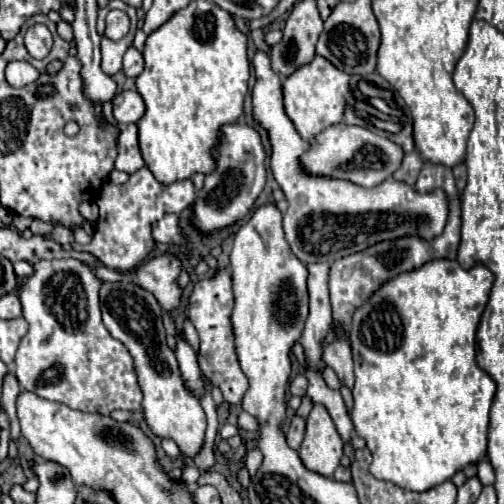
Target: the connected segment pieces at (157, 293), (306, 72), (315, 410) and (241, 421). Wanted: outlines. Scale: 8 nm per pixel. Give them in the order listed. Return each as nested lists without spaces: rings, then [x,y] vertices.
[[[162,253],[130,273],[120,273],[104,265],[94,265],[94,273],[102,281],[130,279],[138,287],[144,287],[148,293],[156,297],[156,301],[166,313],[172,313],[182,303],[182,287],[178,285],[180,271],[182,271],[182,261],[172,253]]]
[[[314,55],[310,63],[304,63],[304,67],[296,67],[296,71],[282,81],[286,115],[290,117],[302,139],[312,141],[314,135],[326,129],[328,125],[342,121],[346,105],[344,99],[348,95],[348,79],[348,73],[328,63],[328,59],[324,59],[322,55]]]
[[[314,405],[306,417],[306,437],[300,445],[300,459],[310,469],[324,477],[332,477],[340,465],[342,439],[324,407]]]
[[[242,411],[240,417],[238,417],[238,427],[244,429],[244,431],[256,431],[258,429],[258,421],[250,413]]]

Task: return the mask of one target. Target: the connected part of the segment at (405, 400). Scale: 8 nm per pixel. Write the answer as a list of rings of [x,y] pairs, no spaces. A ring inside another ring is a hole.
[[[434,259],[434,261],[424,263],[424,267],[418,267],[416,271],[406,271],[406,273],[400,273],[400,275],[388,279],[384,285],[380,285],[380,289],[364,305],[360,305],[354,311],[352,327],[350,327],[350,345],[352,345],[352,355],[354,355],[356,383],[352,389],[354,407],[352,407],[350,417],[352,417],[356,433],[360,437],[364,437],[366,447],[372,451],[374,461],[370,465],[370,473],[376,479],[392,481],[394,485],[398,485],[402,489],[410,489],[410,491],[426,491],[426,489],[432,489],[432,487],[452,479],[452,475],[456,471],[460,471],[462,467],[466,467],[470,463],[478,463],[482,459],[482,455],[486,453],[488,417],[490,417],[490,407],[492,407],[492,401],[496,395],[496,383],[476,363],[476,331],[478,331],[480,317],[488,303],[492,281],[494,281],[494,275],[480,263],[472,265],[470,269],[464,269],[456,259]]]

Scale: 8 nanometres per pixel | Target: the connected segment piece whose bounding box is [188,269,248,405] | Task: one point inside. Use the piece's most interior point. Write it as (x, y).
(211, 303)

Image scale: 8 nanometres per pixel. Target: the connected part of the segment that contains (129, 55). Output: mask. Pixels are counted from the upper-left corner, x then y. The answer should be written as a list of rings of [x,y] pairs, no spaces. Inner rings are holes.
[[[130,47],[124,55],[124,65],[122,65],[122,71],[126,77],[138,77],[144,69],[144,59],[142,59],[142,53],[136,51],[134,47]]]

